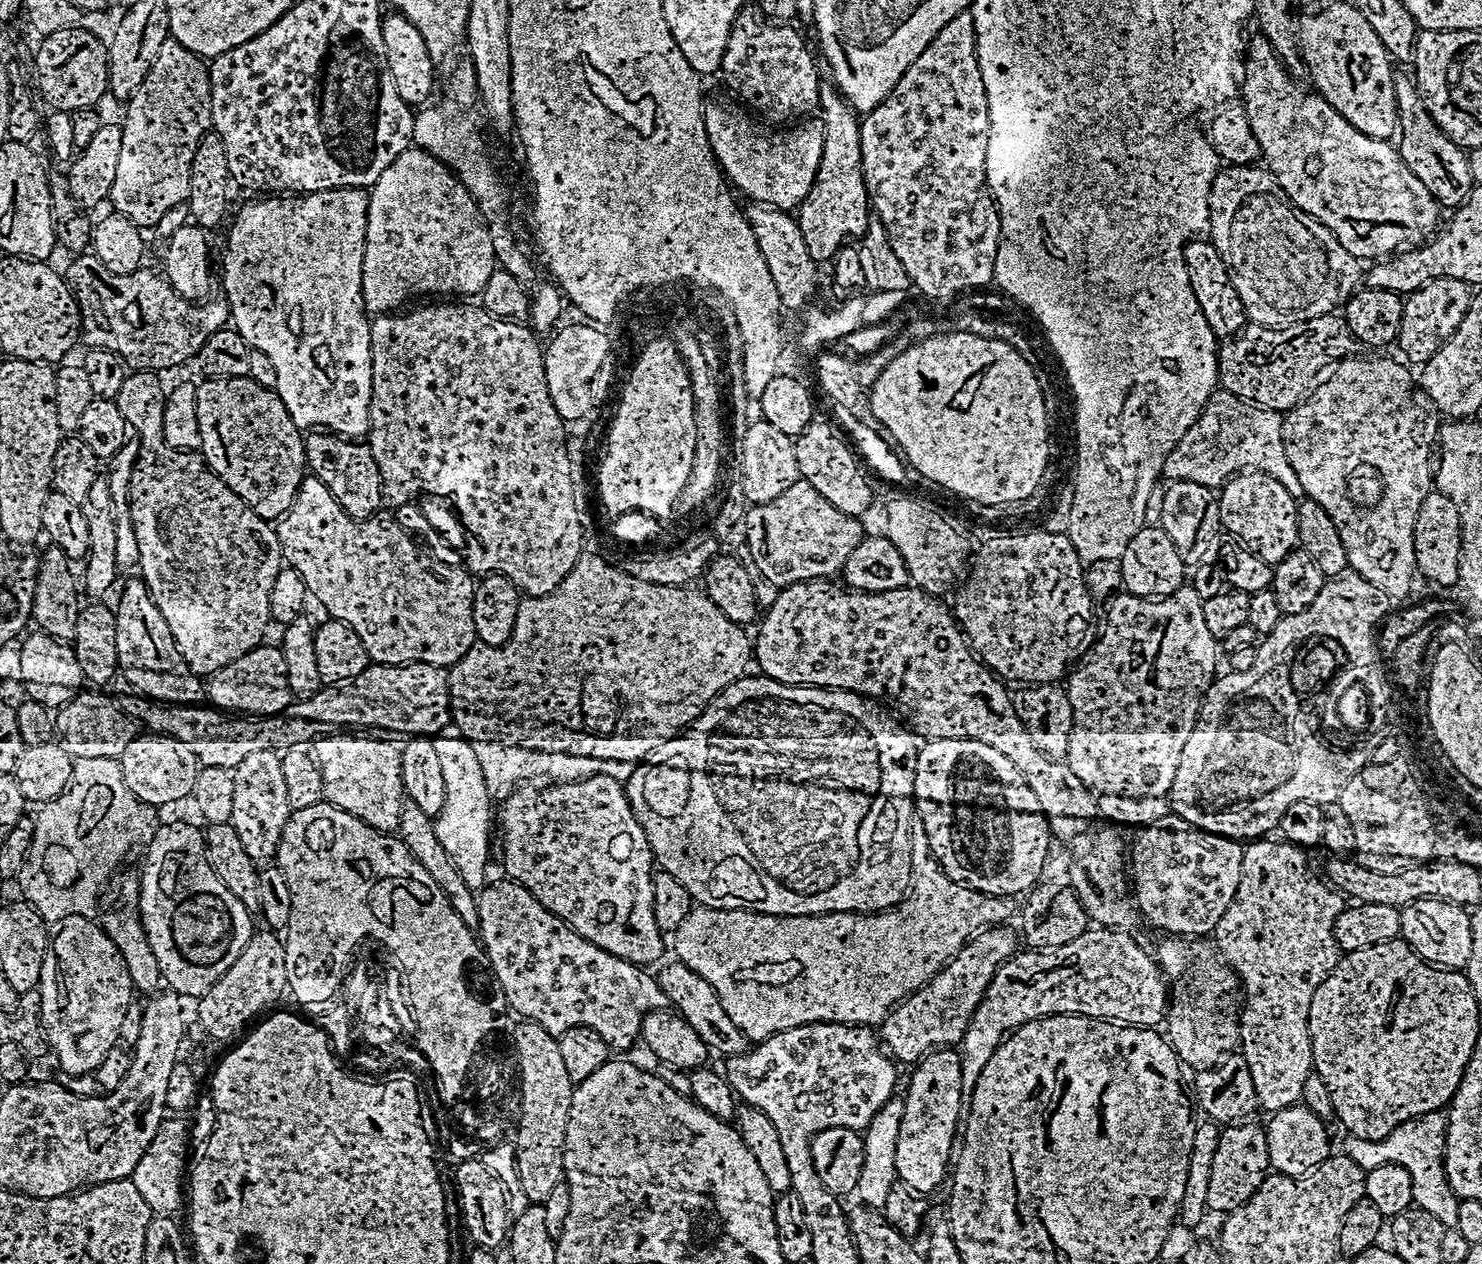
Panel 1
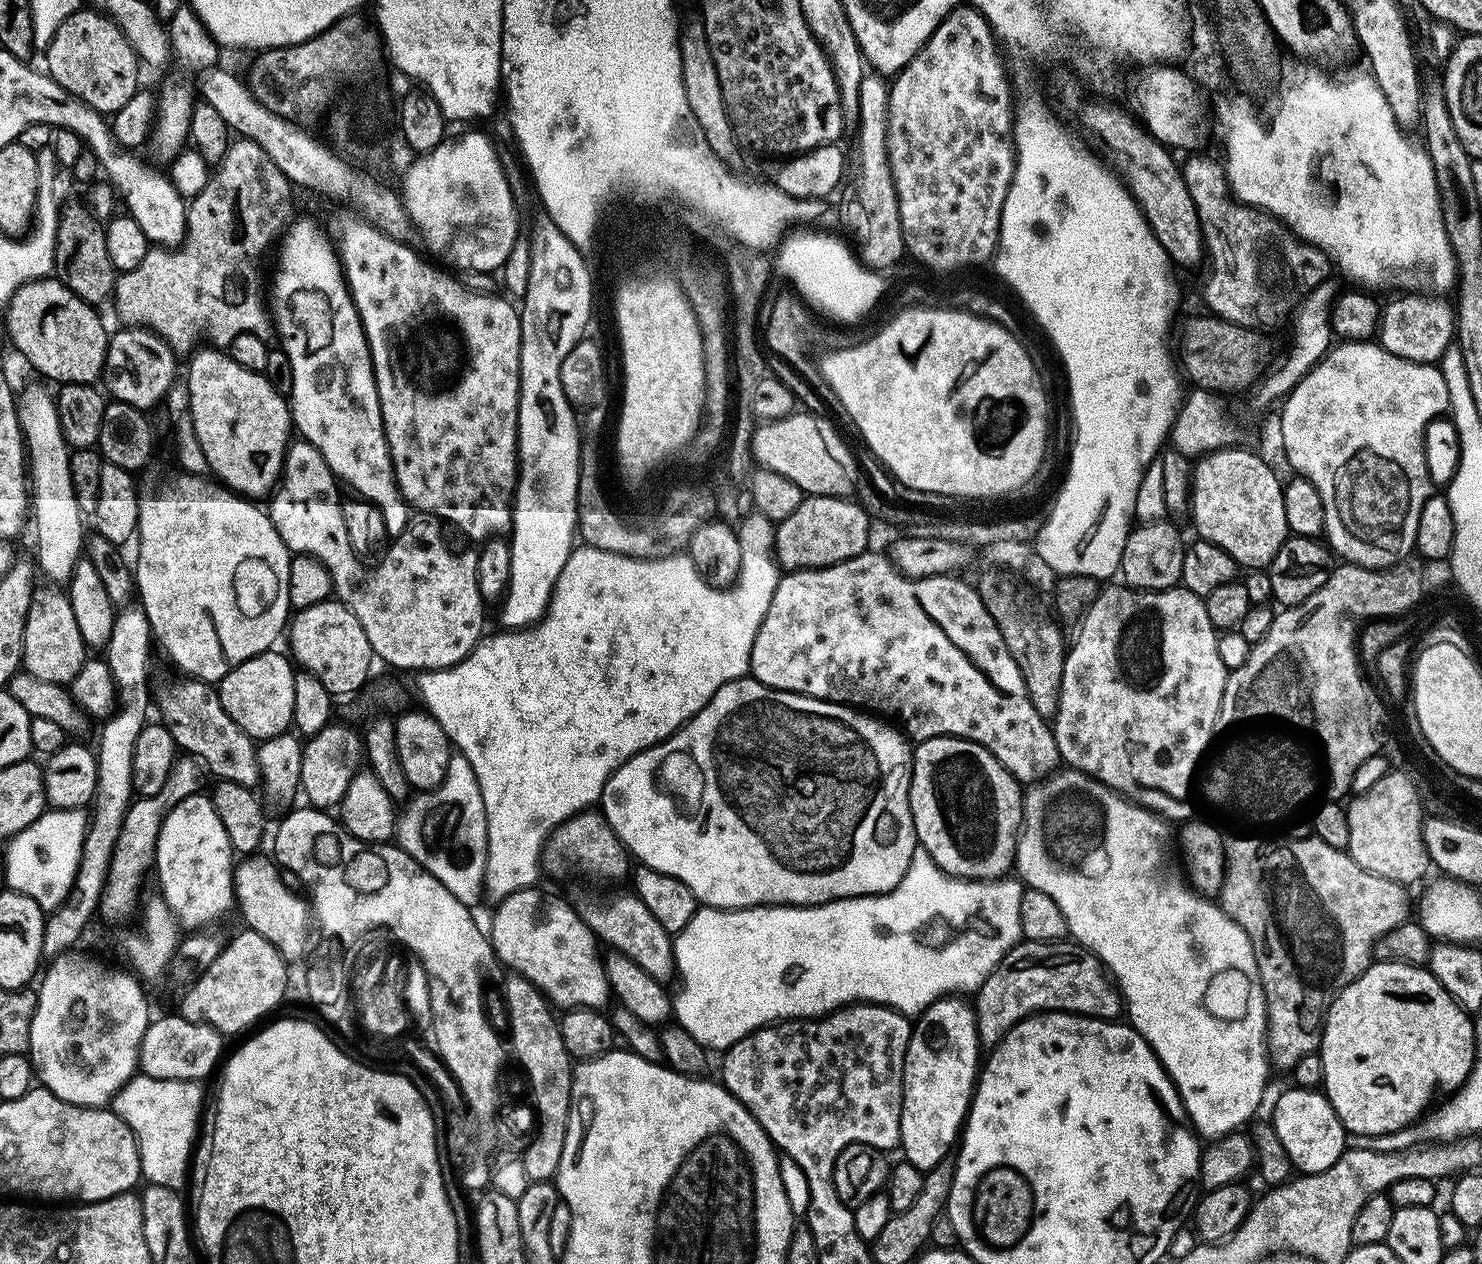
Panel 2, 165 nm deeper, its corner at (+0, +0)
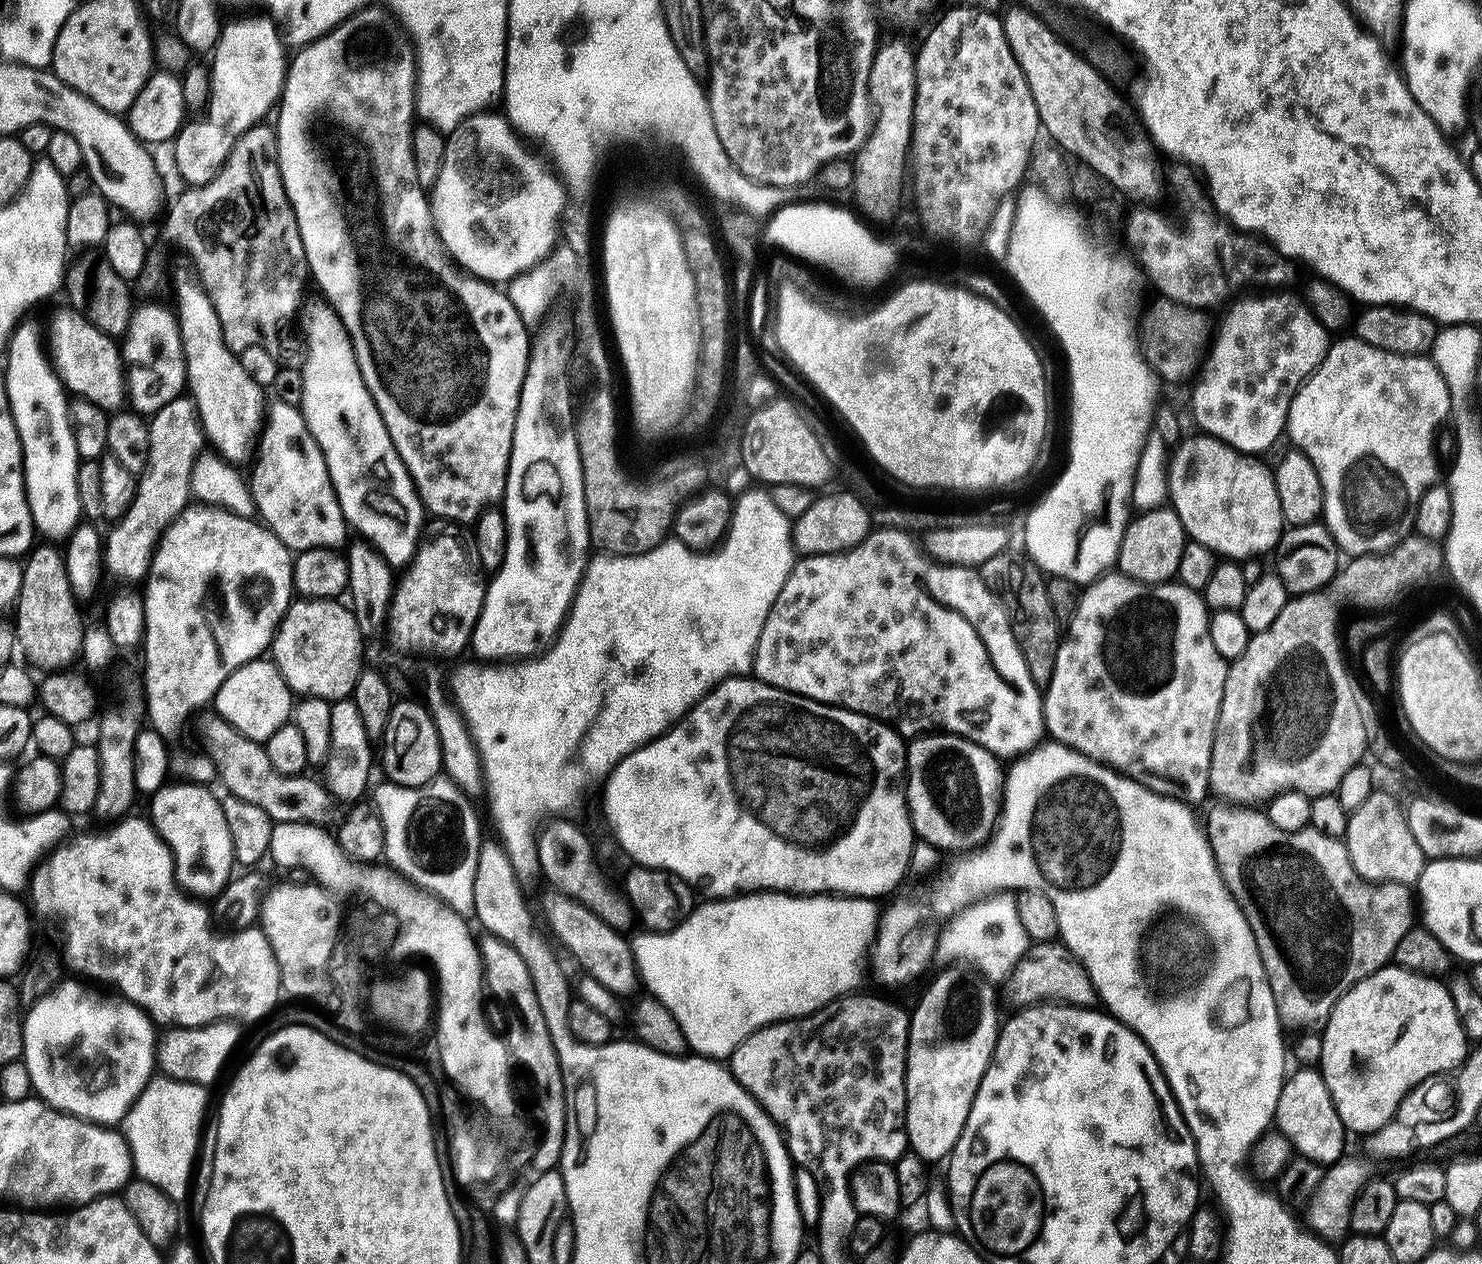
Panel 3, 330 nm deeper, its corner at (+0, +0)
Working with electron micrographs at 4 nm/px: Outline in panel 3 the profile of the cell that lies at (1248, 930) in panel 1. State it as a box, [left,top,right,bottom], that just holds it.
[1206,802,1414,1030]

